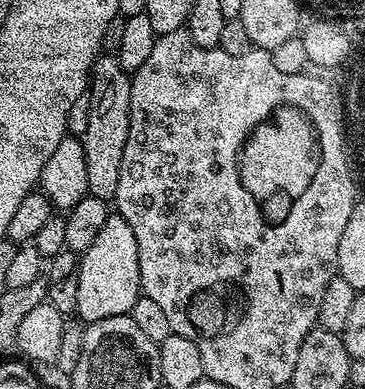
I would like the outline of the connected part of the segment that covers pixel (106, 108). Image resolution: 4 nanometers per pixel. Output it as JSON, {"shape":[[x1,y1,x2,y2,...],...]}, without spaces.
{"shape":[[114,53,99,54,98,58,94,60,94,68,90,70,88,129,80,138,84,145,84,162,88,169,88,189,90,194,107,201,113,200,116,193,116,185,120,185,120,161,124,161,124,145,128,141,128,125,130,124,131,78,131,72,122,68,117,54]]}

